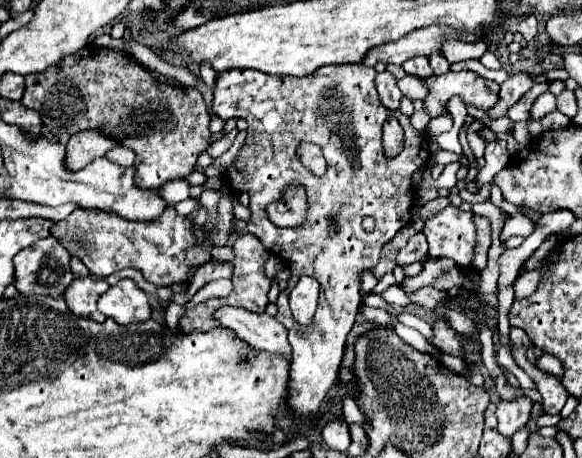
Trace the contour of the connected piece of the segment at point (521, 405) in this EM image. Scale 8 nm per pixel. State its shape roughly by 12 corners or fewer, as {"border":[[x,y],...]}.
{"border":[[501,401],[495,411],[497,431],[513,437],[527,425],[533,401]]}

